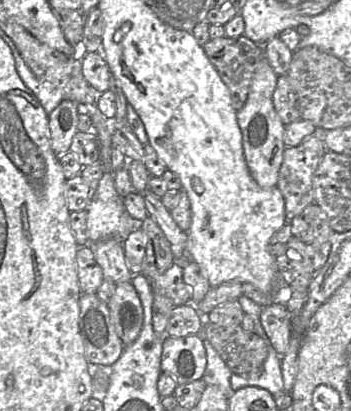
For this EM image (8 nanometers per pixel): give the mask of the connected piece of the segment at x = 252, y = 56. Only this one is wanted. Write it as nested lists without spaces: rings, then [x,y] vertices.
[[[245,35],[224,36],[209,40],[203,49],[227,86],[234,110],[240,111],[247,101],[259,63],[264,58],[263,45]]]

